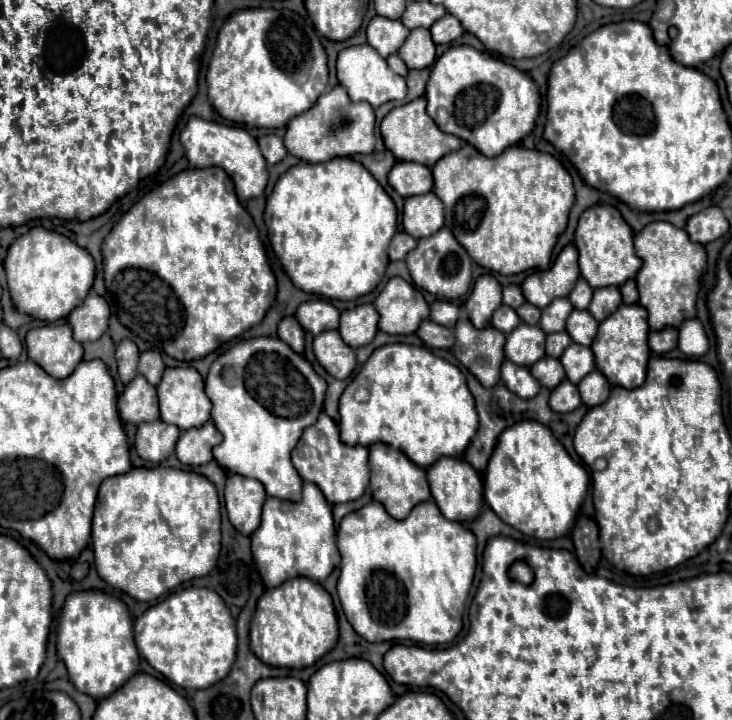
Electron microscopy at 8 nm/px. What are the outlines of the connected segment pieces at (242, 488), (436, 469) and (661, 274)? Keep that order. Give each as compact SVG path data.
M229 475L225 487L225 507L231 525L241 533L251 535L259 527L265 497L265 487L257 479Z
M443 457L443 459L435 461L427 469L427 481L431 485L433 501L437 503L439 511L443 511L443 515L447 519L463 523L463 521L471 521L477 517L477 513L481 509L481 501L483 501L483 481L481 481L479 473L465 459Z
M653 221L635 235L635 251L643 259L643 267L639 269L635 281L639 287L639 303L649 313L649 327L679 327L683 319L695 317L699 277L707 263L705 247L691 241L685 229L679 229L667 221Z

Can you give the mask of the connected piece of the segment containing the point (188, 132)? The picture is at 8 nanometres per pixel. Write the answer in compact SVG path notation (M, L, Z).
M191 117L180 134L181 145L185 150L185 156L190 168L205 168L211 165L219 165L225 169L225 173L233 179L237 197L241 201L259 197L265 191L267 185L267 161L263 159L257 139L251 137L243 127L233 127L225 123L205 121L201 117Z

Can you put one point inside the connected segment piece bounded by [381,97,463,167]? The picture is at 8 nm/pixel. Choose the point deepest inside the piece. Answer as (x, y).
(408, 131)

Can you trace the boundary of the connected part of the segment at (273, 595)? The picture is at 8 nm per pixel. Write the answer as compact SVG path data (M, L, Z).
M293 577L293 579L287 579L279 587L267 589L259 597L253 619L251 619L251 649L263 663L273 665L273 667L303 669L303 667L313 665L327 651L331 651L335 643L337 643L337 615L335 615L333 599L317 581L307 579L307 577Z

